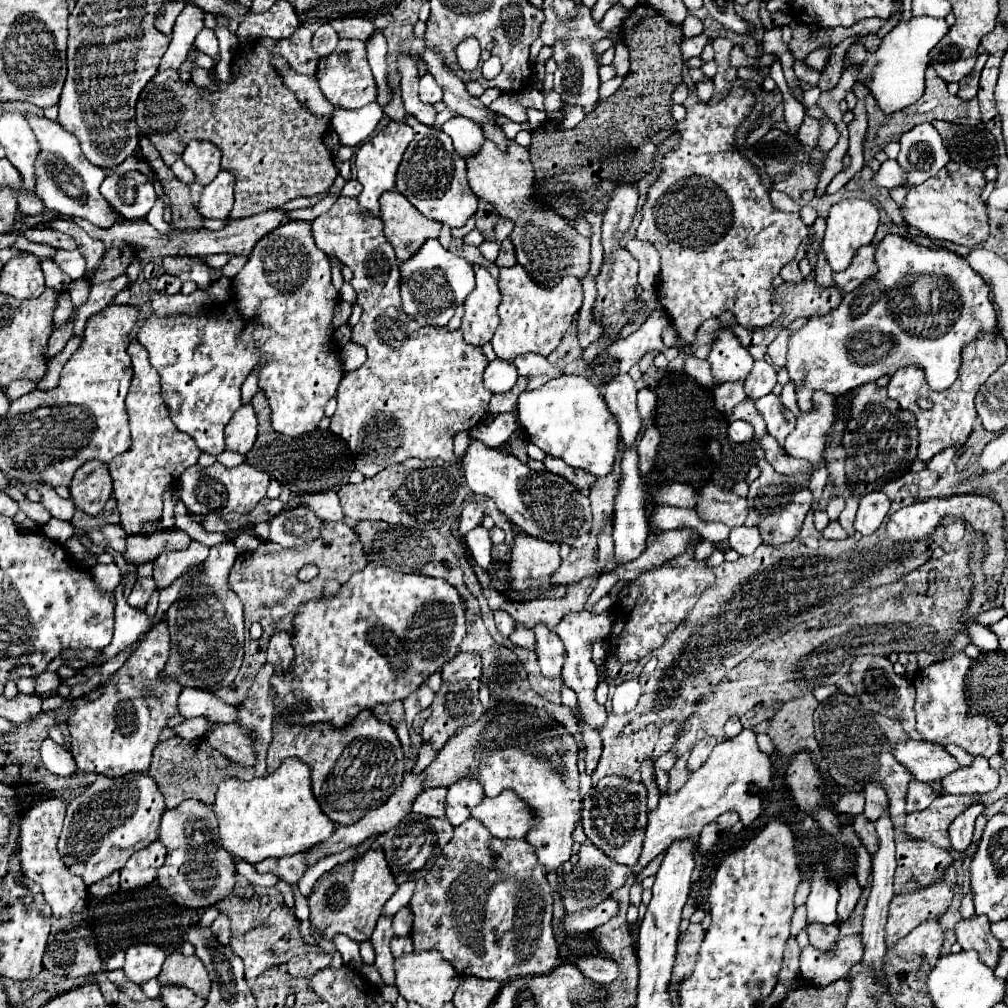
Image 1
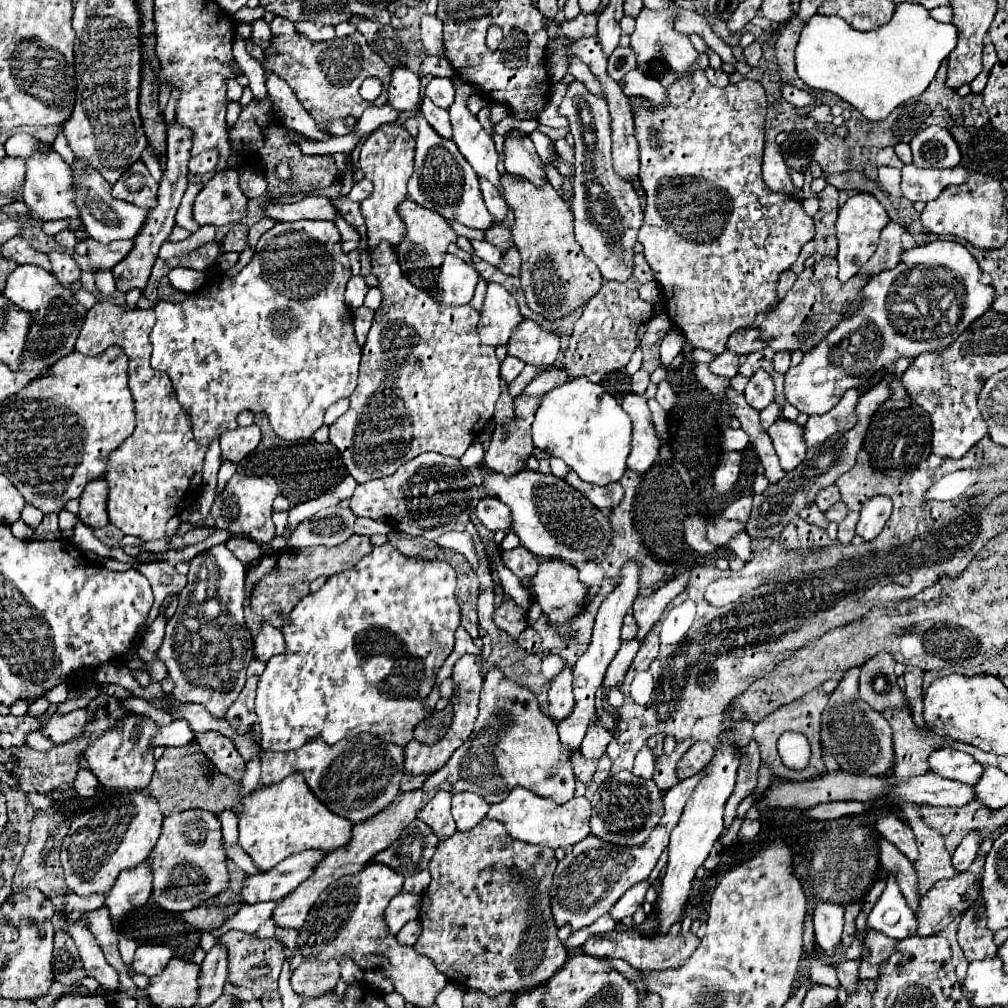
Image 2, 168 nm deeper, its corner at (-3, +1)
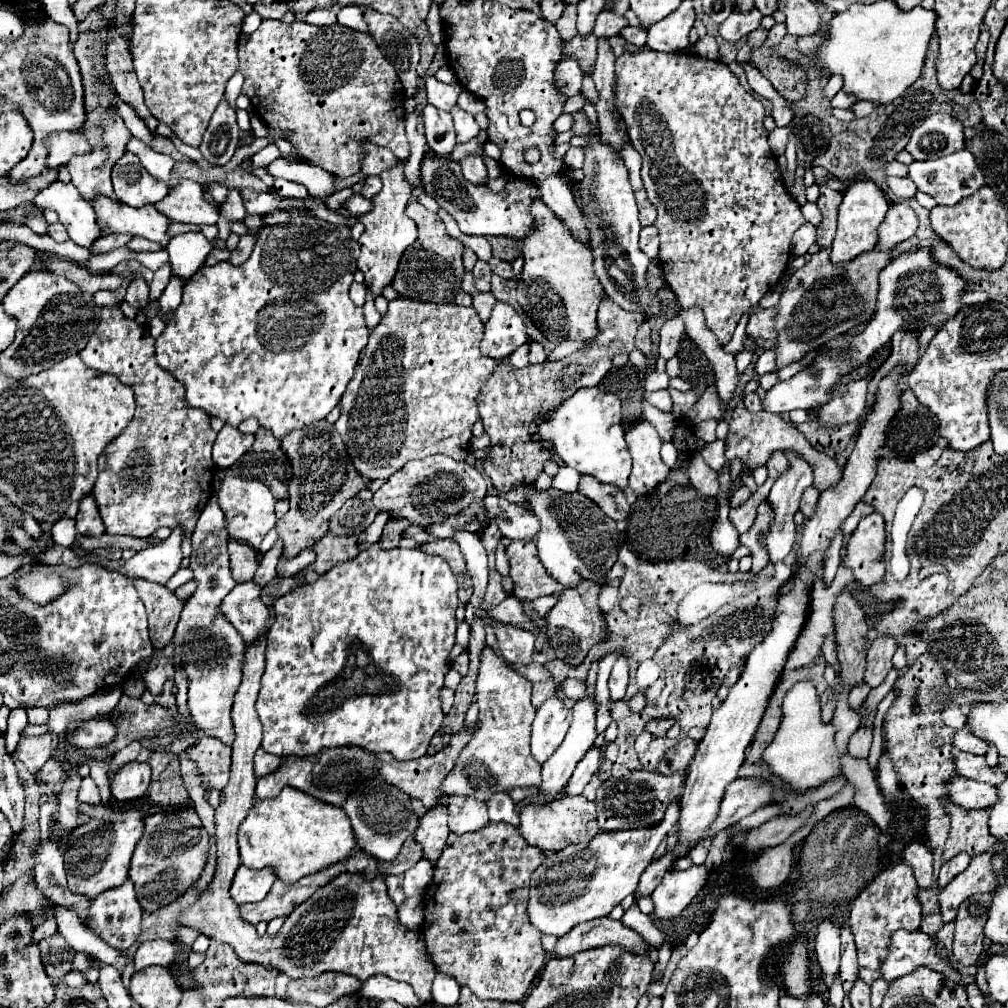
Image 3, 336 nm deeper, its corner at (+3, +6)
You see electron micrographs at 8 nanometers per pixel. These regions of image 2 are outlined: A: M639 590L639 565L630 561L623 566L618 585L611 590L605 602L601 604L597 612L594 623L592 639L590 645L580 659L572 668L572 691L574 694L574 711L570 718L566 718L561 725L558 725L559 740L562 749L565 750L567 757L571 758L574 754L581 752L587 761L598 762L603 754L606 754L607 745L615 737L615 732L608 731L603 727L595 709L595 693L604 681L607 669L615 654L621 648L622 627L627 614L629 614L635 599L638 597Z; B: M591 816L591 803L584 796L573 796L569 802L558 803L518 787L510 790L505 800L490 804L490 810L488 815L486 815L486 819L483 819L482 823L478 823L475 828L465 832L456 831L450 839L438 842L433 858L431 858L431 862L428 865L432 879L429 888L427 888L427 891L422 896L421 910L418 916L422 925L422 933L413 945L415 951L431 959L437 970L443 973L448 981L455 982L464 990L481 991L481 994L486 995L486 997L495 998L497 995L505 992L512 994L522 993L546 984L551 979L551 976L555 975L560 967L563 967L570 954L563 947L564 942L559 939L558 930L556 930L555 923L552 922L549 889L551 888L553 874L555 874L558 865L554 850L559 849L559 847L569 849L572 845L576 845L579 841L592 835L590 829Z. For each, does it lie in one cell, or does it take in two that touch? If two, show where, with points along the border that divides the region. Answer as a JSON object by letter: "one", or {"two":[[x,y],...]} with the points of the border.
{"A":{"two":[[599,719],[587,730],[587,734],[581,741],[580,751]]},"B":{"two":[[486,818],[490,817],[498,820],[514,838],[540,846],[548,846],[553,850]]}}

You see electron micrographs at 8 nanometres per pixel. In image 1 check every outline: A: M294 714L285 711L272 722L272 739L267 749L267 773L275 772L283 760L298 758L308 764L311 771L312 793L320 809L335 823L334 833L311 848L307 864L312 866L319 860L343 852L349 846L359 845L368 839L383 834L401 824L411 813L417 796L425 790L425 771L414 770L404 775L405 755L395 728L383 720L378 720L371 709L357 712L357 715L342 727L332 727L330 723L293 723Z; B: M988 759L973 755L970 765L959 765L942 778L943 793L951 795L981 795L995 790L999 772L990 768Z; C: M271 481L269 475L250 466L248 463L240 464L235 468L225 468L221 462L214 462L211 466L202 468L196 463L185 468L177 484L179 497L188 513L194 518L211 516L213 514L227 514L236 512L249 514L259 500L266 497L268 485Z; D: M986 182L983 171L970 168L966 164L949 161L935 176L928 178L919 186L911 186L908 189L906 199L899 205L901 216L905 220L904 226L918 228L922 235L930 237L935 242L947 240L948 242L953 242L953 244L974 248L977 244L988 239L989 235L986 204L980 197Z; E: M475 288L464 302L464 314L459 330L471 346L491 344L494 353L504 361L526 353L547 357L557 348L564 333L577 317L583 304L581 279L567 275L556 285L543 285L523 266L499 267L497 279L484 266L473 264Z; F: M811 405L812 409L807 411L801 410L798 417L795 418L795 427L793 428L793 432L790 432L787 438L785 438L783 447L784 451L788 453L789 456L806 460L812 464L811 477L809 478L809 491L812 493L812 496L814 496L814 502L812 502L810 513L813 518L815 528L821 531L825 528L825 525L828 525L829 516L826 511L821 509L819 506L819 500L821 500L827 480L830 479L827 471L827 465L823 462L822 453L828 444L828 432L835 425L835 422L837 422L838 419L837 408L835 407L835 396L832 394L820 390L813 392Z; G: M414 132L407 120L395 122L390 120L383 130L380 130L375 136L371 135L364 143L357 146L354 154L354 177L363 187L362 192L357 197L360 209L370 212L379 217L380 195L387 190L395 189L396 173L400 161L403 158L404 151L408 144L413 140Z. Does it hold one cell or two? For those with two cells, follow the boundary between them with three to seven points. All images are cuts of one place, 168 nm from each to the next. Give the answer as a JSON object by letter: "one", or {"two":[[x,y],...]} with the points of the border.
{"A":{"two":[[405,775],[392,793],[377,807],[372,807],[354,823],[338,824],[336,826]]},"B":"one","C":"one","D":"one","E":{"two":[[497,279],[500,294],[496,306],[498,322],[489,343]]},"F":"one","G":"one"}

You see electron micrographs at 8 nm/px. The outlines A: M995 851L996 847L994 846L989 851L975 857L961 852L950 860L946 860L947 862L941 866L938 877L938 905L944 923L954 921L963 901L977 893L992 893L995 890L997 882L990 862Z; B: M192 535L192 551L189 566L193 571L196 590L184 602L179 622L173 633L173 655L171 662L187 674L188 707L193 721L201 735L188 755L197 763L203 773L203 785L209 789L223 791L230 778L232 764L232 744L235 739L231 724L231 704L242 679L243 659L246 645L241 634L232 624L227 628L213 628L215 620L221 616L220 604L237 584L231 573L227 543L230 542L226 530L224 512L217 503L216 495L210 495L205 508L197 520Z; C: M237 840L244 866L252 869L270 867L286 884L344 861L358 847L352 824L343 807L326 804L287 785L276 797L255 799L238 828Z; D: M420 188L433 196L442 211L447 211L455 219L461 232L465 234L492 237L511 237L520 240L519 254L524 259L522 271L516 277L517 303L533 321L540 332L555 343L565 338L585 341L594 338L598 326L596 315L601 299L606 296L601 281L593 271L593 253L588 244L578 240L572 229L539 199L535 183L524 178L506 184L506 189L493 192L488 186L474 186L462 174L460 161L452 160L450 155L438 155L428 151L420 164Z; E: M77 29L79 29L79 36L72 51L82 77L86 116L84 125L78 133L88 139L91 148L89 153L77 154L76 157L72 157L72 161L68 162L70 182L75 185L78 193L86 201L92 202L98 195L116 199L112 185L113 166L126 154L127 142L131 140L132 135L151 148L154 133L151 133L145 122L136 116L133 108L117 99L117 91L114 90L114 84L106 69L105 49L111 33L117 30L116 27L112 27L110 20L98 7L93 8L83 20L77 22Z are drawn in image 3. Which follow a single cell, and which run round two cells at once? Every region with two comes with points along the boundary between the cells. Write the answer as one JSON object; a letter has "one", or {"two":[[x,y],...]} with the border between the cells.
{"A":{"two":[[972,857],[965,869],[938,889]]},"B":{"two":[[201,734],[218,737],[231,747]]},"C":"one","D":{"two":[[538,199],[535,198],[528,205],[532,216],[532,227],[520,240]]},"E":{"two":[[116,97],[113,103],[118,108],[119,115],[131,135]]}}

